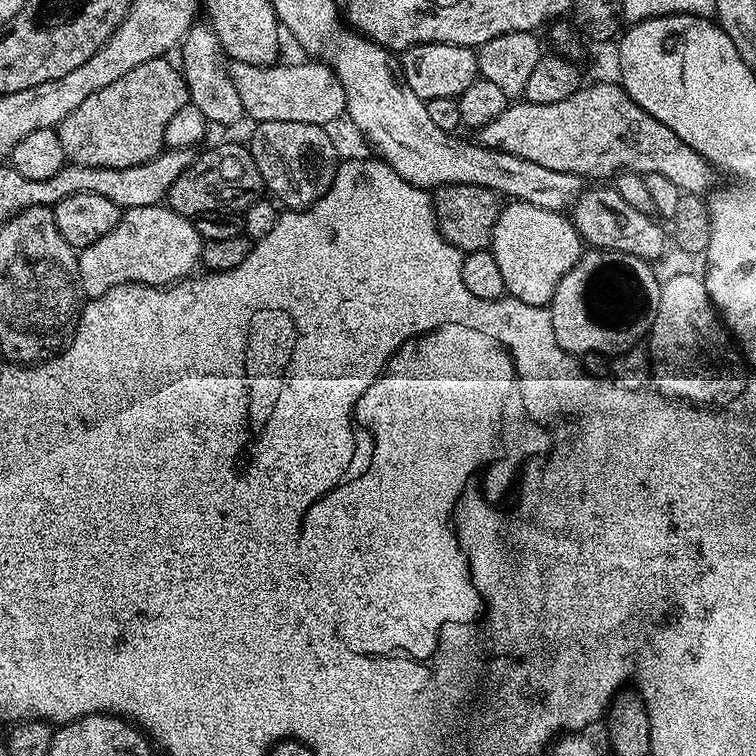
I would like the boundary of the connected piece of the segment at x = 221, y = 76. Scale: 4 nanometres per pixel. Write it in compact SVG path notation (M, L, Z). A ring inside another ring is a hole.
M194 24L181 41L181 50L180 68L184 73L184 80L187 82L189 101L202 114L205 114L209 123L214 126L216 124L232 126L242 118L245 119L246 113L242 106L242 100L238 95L238 90L234 87L233 80L229 77L223 49L211 27L206 24L204 26Z

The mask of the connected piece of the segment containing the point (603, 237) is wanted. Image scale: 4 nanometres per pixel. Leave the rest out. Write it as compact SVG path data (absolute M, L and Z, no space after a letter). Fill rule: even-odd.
M585 187L579 198L570 205L570 219L573 226L579 230L581 241L592 248L634 254L634 258L649 262L656 262L666 251L664 232L660 229L661 221L634 210L634 206L628 205L619 196L615 187Z

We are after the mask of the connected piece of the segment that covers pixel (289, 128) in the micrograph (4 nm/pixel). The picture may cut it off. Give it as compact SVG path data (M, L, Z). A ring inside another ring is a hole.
M258 122L254 127L248 147L267 193L289 211L309 208L333 184L340 161L328 130L304 122Z

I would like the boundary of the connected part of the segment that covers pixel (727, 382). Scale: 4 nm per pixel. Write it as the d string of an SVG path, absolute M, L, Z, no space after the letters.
M678 274L663 281L658 294L658 314L646 337L646 356L650 361L650 376L656 379L655 391L674 400L686 400L697 406L721 406L738 398L746 381L746 361L721 315L716 311L704 278L694 274Z

